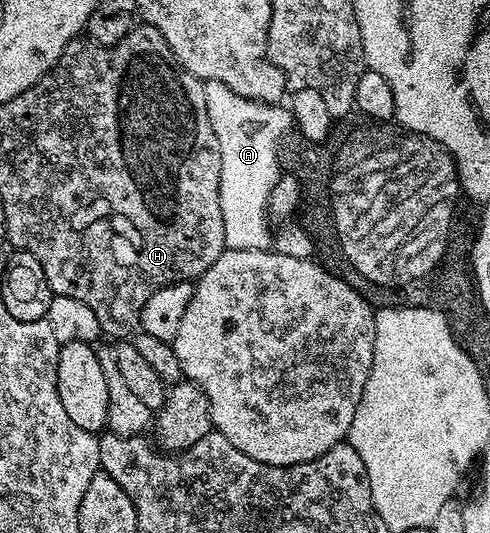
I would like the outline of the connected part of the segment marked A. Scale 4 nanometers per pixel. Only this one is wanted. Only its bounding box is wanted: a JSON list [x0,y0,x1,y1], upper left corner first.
[204,80,293,250]

